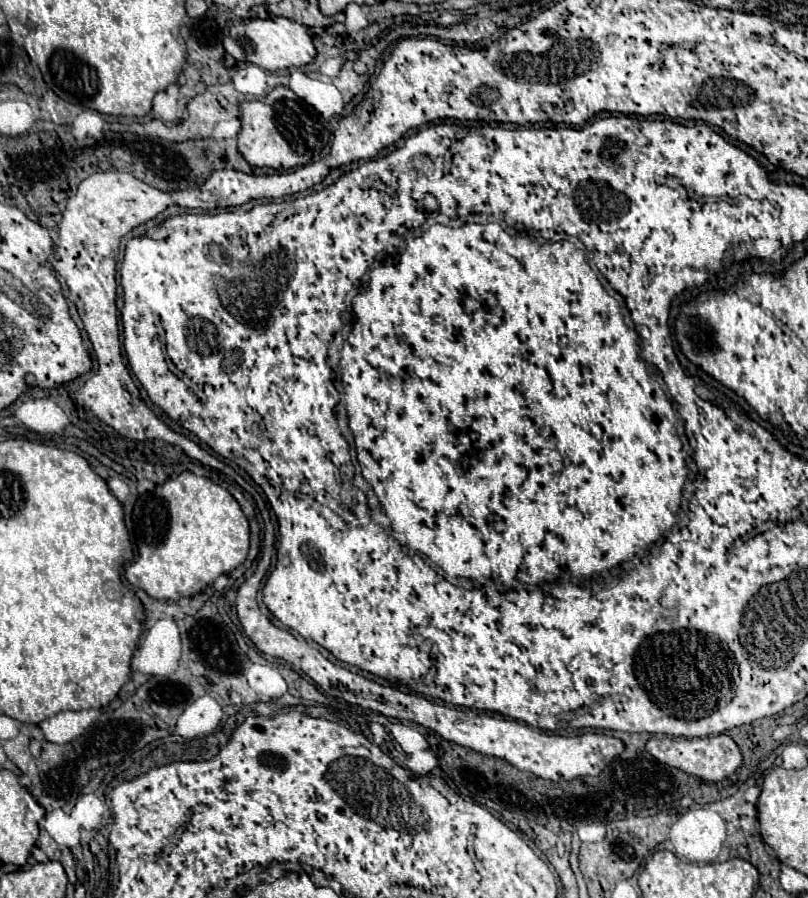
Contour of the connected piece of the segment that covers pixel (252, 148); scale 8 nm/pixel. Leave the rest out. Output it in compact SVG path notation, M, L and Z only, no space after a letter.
M276 87L262 99L240 103L238 119L242 123L238 133L238 151L252 167L282 171L312 163L330 139L328 123L322 115L288 87Z

